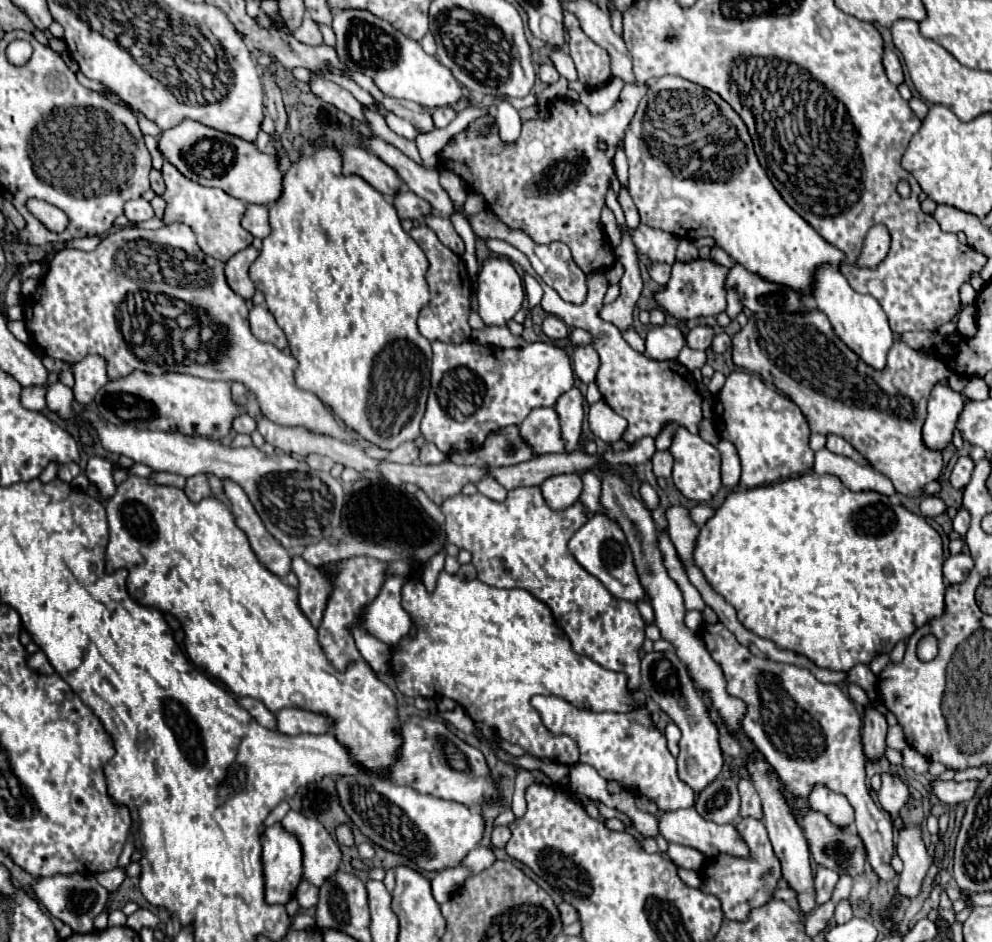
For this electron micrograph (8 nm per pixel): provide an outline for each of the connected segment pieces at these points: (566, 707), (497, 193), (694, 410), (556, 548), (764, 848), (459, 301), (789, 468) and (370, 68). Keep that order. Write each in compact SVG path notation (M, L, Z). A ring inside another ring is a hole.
M533 697L533 707L541 713L543 723L553 733L565 733L579 743L581 763L597 769L597 773L607 781L617 781L623 789L635 791L635 795L645 795L653 799L659 811L677 811L693 807L695 793L677 775L677 761L667 749L665 735L655 729L651 713L647 709L637 709L633 713L593 713L581 711L559 697Z
M625 85L617 103L601 115L591 113L581 101L559 99L549 107L547 117L525 121L521 137L515 143L503 143L499 139L495 115L491 113L481 115L479 119L471 121L467 129L463 129L461 133L449 139L449 143L441 149L441 163L449 171L459 175L471 187L471 191L483 195L487 209L495 217L499 217L509 229L521 229L537 245L551 243L551 241L561 241L569 245L573 253L573 261L581 267L583 273L591 273L595 269L607 271L615 263L615 253L603 235L599 215L605 207L605 195L609 191L609 185L615 173L615 167L613 167L615 151L617 147L623 145L625 131L637 111L637 103L645 93L647 93L645 85ZM483 129L491 129L491 133L485 135ZM599 141L607 145L605 151L597 147Z
M487 239L485 241L487 247L491 251L495 251L501 257L507 257L509 261L521 265L529 275L533 275L539 285L543 287L543 299L541 299L541 307L545 309L545 313L561 317L569 327L581 327L581 329L589 329L591 333L597 333L597 353L601 357L601 367L597 371L597 387L599 393L603 395L605 403L619 413L621 417L627 419L627 429L623 433L623 441L625 443L633 443L639 441L641 437L655 437L659 434L663 425L671 419L675 423L679 423L681 427L685 427L689 433L699 433L699 423L703 421L701 415L701 395L697 391L695 379L693 375L677 361L653 361L641 353L637 353L635 349L629 347L629 343L623 339L623 335L619 333L619 329L615 325L609 325L605 321L601 321L597 317L601 305L603 305L603 295L607 291L607 279L603 273L591 273L587 277L587 299L581 305L567 305L553 287L549 287L531 267L529 259L525 257L525 253L521 253L517 247L509 245L507 241L501 239Z
M517 487L507 493L505 501L493 501L481 493L475 495L457 495L445 501L443 505L445 515L445 531L447 541L471 551L473 565L477 569L477 579L493 585L493 587L519 587L529 593L533 593L539 601L545 601L549 609L553 609L553 615L557 617L557 625L565 629L567 637L571 639L571 645L577 653L597 661L605 669L611 671L623 671L629 677L629 687L641 687L639 681L639 649L645 639L645 621L635 607L635 603L619 599L611 595L605 585L591 573L587 573L575 557L569 553L569 539L573 533L587 521L587 515L583 511L583 505L577 503L563 511L551 511L541 495L539 487Z
M747 817L747 819L741 819L737 829L745 837L753 859L735 859L729 855L713 857L707 863L707 867L703 869L701 889L705 893L713 893L719 897L723 913L727 919L745 921L749 909L761 907L761 905L765 905L765 901L771 899L771 893L777 887L777 881L781 879L781 867L779 867L777 857L773 855L769 837L763 837L763 823L761 821L753 821L751 817Z
M419 225L409 231L415 243L423 249L429 259L427 283L429 283L429 303L419 313L419 331L425 339L443 341L443 343L465 343L471 339L469 313L471 313L471 281L467 275L467 267L459 255L441 245L437 235L427 227Z
M733 371L715 397L713 423L719 437L731 441L741 457L741 489L783 481L813 471L809 427L799 407L785 395L769 389L757 375Z
M341 9L333 13L333 31L337 35L337 53L343 63L369 75L377 87L395 97L419 103L425 109L435 107L455 107L463 99L461 85L453 73L437 61L437 57L423 51L421 43L401 35L393 25L375 17L363 9Z

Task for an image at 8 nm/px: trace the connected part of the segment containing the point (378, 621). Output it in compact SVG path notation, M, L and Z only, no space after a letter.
M407 573L387 579L381 593L363 613L361 627L387 645L399 643L401 637L405 637L413 625L411 615L401 605L401 589L407 579Z

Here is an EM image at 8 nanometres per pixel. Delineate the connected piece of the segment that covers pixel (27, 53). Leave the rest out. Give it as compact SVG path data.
M15 40L6 49L8 60L15 66L25 65L29 61L32 53L33 48L31 44L25 40Z

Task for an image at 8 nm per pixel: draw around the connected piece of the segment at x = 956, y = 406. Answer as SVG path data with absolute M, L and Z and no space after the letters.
M937 383L929 397L929 415L923 425L923 441L931 449L943 451L953 437L953 429L963 411L965 399L949 385Z

